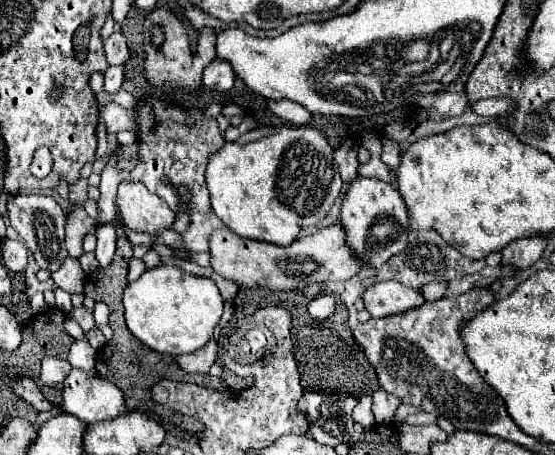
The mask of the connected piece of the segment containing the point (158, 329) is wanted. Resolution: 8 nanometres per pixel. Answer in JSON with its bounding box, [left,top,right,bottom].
[124,264,222,354]

